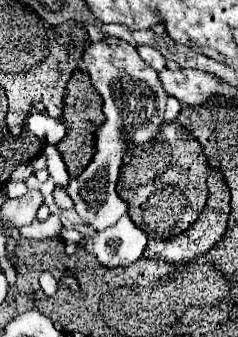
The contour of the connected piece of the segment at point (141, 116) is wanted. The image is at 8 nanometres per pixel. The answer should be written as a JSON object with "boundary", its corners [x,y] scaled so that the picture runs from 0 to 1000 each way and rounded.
{"boundary":[[[441,113],[408,131],[382,131],[349,160],[340,190],[374,214],[382,249],[433,291],[441,368],[416,374],[399,398],[399,463],[382,487],[349,504],[340,522],[290,540],[282,576],[315,599],[315,623],[349,659],[424,688],[483,671],[492,653],[542,623],[534,599],[517,599],[483,570],[517,463],[550,427],[592,433],[660,404],[693,338],[702,273],[660,237],[660,214],[592,178],[567,136],[492,113]]]}

